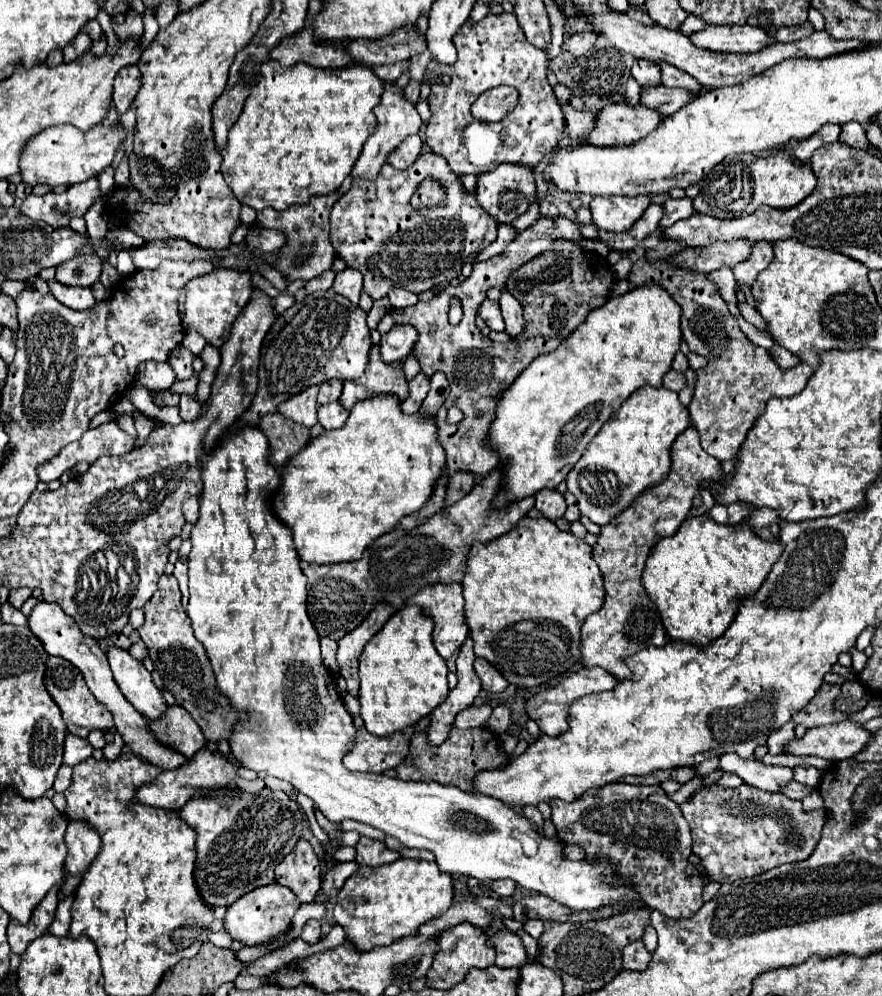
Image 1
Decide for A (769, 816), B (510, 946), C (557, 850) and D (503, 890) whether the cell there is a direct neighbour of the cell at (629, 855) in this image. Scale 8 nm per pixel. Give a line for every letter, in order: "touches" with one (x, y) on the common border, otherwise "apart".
A: touches (688, 825)
B: apart
C: touches (619, 874)
D: apart

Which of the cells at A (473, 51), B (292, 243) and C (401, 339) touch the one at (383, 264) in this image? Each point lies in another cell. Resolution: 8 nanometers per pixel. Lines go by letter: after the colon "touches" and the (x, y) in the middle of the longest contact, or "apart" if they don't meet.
A: touches (447, 163)
B: touches (330, 227)
C: apart

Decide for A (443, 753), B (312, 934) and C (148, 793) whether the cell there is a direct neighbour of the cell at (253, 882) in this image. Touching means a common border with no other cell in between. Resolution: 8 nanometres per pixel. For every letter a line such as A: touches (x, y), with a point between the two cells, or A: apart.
A: apart
B: apart
C: touches (186, 802)

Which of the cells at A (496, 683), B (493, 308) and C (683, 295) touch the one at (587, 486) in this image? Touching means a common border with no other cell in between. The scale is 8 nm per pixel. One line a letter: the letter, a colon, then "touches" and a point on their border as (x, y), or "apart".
A: apart
B: apart
C: touches (689, 415)

